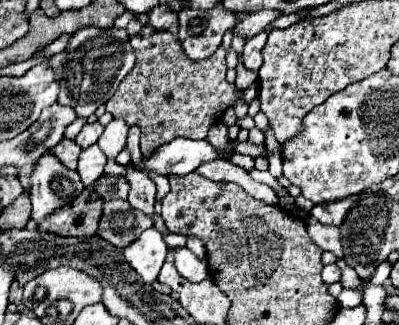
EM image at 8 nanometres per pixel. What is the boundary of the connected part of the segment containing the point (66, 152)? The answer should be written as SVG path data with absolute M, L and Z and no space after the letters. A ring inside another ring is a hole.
M63 136L63 140L61 140L55 148L51 148L49 152L51 152L51 154L55 154L55 158L59 158L59 162L61 162L63 166L67 166L67 168L75 170L81 148L79 148L73 140L69 140L67 136Z

